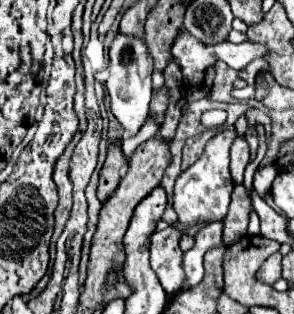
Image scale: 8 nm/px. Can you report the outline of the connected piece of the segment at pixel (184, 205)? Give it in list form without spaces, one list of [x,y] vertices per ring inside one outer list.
[[[222,130],[218,132],[204,148],[202,156],[184,170],[174,184],[174,196],[172,206],[178,214],[178,222],[188,228],[194,224],[224,220],[230,204],[230,194],[234,190],[234,182],[230,176],[230,146],[238,134],[234,130]]]

